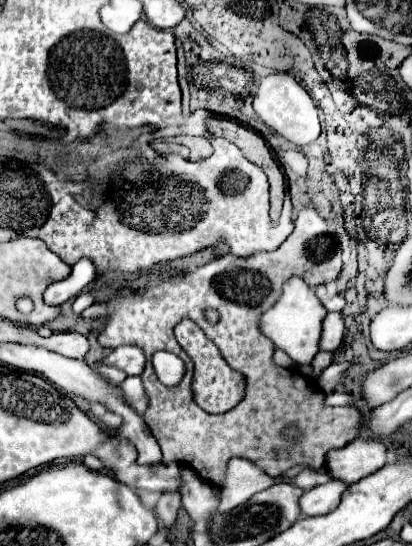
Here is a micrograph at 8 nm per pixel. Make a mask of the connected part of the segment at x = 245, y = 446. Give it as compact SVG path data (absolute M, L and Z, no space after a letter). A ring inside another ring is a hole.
M306 207L296 217L294 233L272 253L252 253L250 257L226 253L196 271L164 279L152 277L144 287L144 293L124 289L120 297L88 307L82 311L82 317L106 321L104 331L98 337L102 347L138 345L146 351L146 357L152 357L156 351L168 351L184 360L186 373L176 387L162 385L150 361L142 373L142 383L148 395L144 419L162 447L164 463L182 461L214 487L224 485L226 465L232 457L248 459L266 475L278 477L300 463L322 467L326 453L356 439L364 423L364 417L356 407L326 405L326 393L298 371L282 373L282 367L272 361L272 343L258 327L260 315L278 301L282 283L288 277L298 275L310 287L316 287L334 281L340 275L340 269L342 257L336 235L330 233L328 223L312 207ZM206 307L214 307L220 313L216 325L210 325L204 319L202 313ZM186 317L202 327L206 337L218 345L228 365L248 381L244 401L226 413L209 414L192 399L193 362L180 345L175 344L174 336L174 327ZM286 425L300 427L304 433L300 443L290 443L282 437Z

